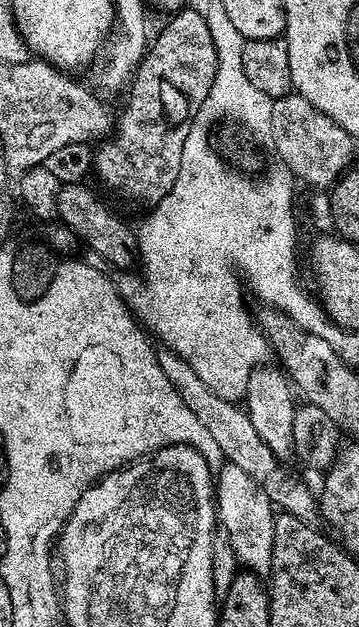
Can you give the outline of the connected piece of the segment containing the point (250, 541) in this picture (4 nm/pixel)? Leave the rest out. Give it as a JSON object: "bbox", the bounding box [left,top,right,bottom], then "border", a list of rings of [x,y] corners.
{"bbox":[214,462,277,577],"border":[[[225,462],[219,468],[214,481],[216,493],[216,517],[219,526],[228,535],[230,549],[234,549],[237,564],[254,575],[268,577],[272,574],[272,554],[274,553],[274,521],[277,512],[270,497],[262,490],[258,481],[253,481],[238,465]]]}

